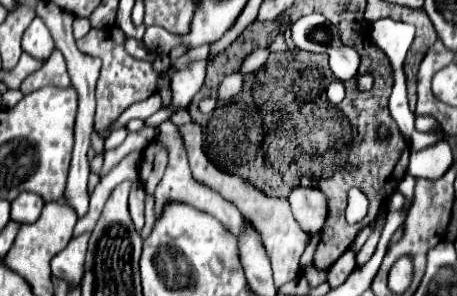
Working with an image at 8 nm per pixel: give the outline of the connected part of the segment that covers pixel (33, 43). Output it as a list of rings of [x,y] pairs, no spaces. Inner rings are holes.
[[[34,19],[28,29],[24,31],[24,37],[22,37],[22,49],[26,53],[30,53],[32,57],[36,59],[48,59],[52,49],[54,49],[54,41],[52,41],[52,35],[48,31],[48,27],[40,21],[40,19]]]

